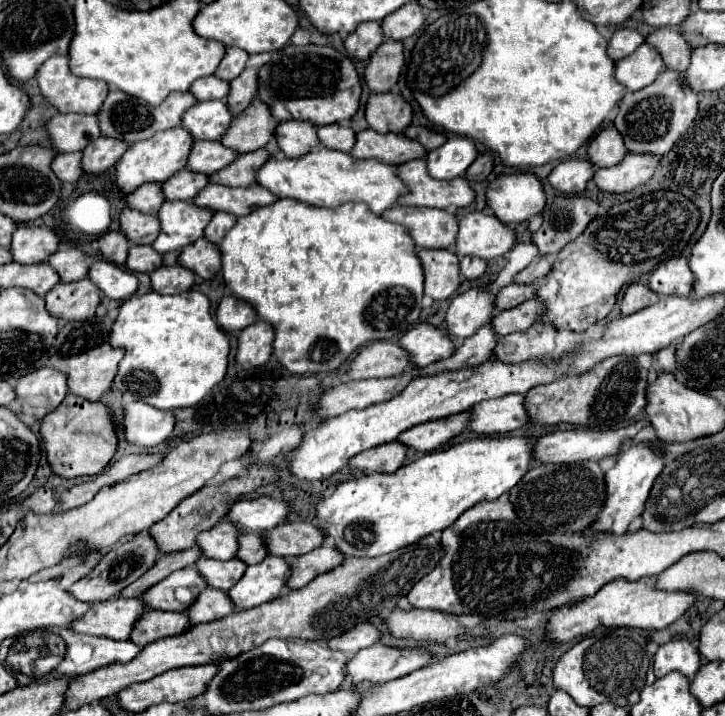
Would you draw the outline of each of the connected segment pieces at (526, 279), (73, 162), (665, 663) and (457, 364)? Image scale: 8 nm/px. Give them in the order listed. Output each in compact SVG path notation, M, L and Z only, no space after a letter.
M538 255L526 269L516 273L514 281L518 281L518 283L536 283L536 281L544 279L550 273L550 269L552 269L550 259L544 257L544 255Z
M60 153L52 161L52 171L62 183L76 183L82 175L80 169L80 153Z
M674 639L670 643L664 643L658 647L654 655L656 677L664 677L676 671L692 679L694 673L700 669L700 665L702 665L702 659L698 655L698 649L686 639Z
M484 325L482 329L478 329L476 335L466 337L462 341L462 345L458 345L458 349L454 351L452 357L448 357L446 361L434 363L430 367L422 369L422 375L430 375L430 373L438 373L444 369L462 369L462 367L476 367L482 361L490 361L494 357L494 347L498 343L498 333L494 331L492 325Z

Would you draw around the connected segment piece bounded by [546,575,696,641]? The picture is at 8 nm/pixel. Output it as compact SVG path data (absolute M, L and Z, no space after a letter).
M642 577L640 581L614 579L604 585L594 597L576 601L574 605L564 605L554 611L548 619L548 635L552 641L570 641L572 637L592 633L596 627L638 627L638 629L666 629L678 617L682 617L694 603L696 593L692 591L664 591L656 587L658 579Z

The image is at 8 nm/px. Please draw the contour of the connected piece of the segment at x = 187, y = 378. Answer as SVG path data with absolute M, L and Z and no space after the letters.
M150 291L144 295L132 295L120 305L118 317L112 325L110 345L126 349L112 387L124 395L132 393L136 399L140 397L140 401L162 411L196 405L216 383L224 379L230 353L226 333L210 315L208 297L198 291L184 291L178 295L158 295Z

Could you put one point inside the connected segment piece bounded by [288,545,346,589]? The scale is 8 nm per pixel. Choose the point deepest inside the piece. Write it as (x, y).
(307, 567)

